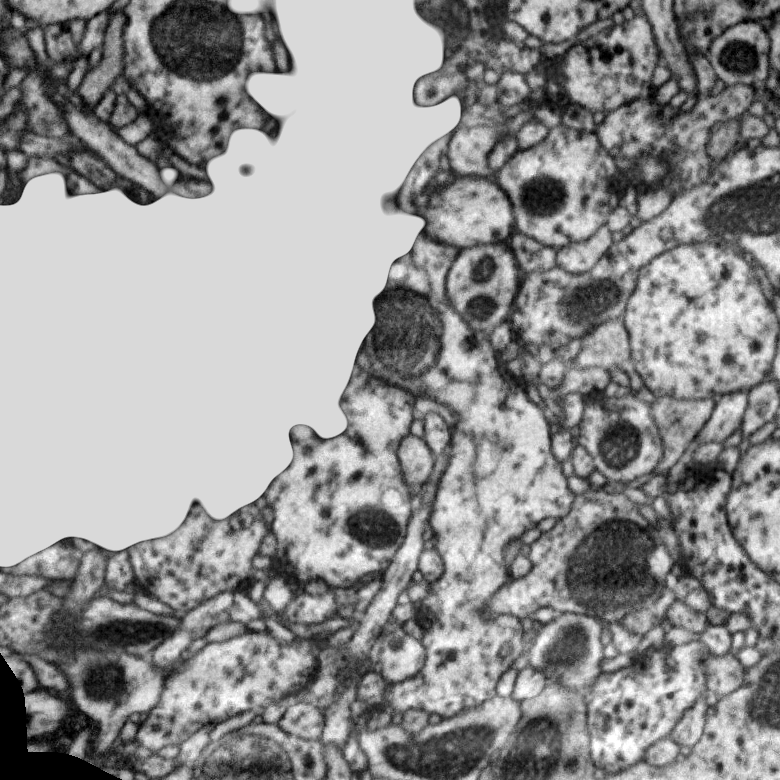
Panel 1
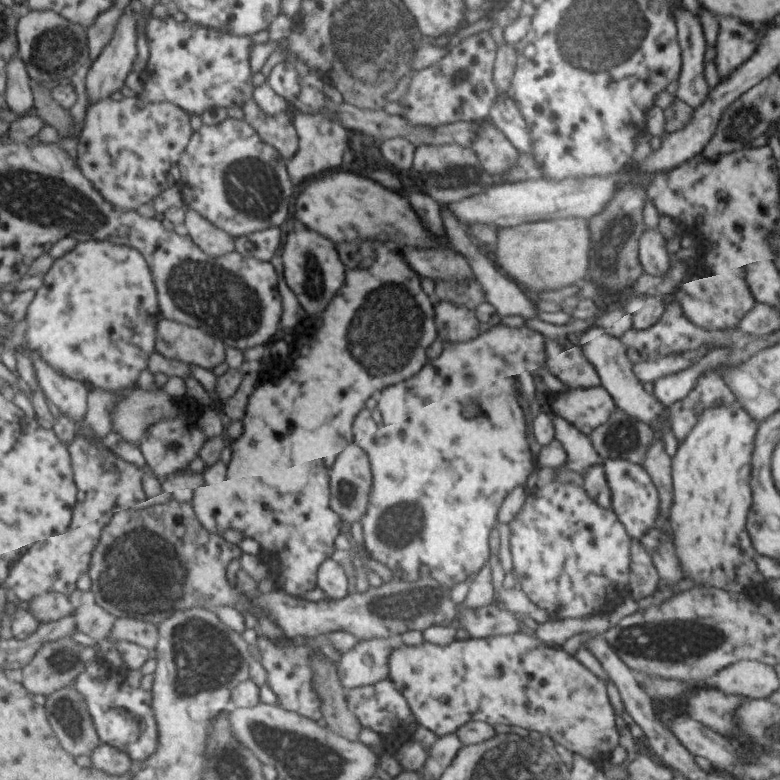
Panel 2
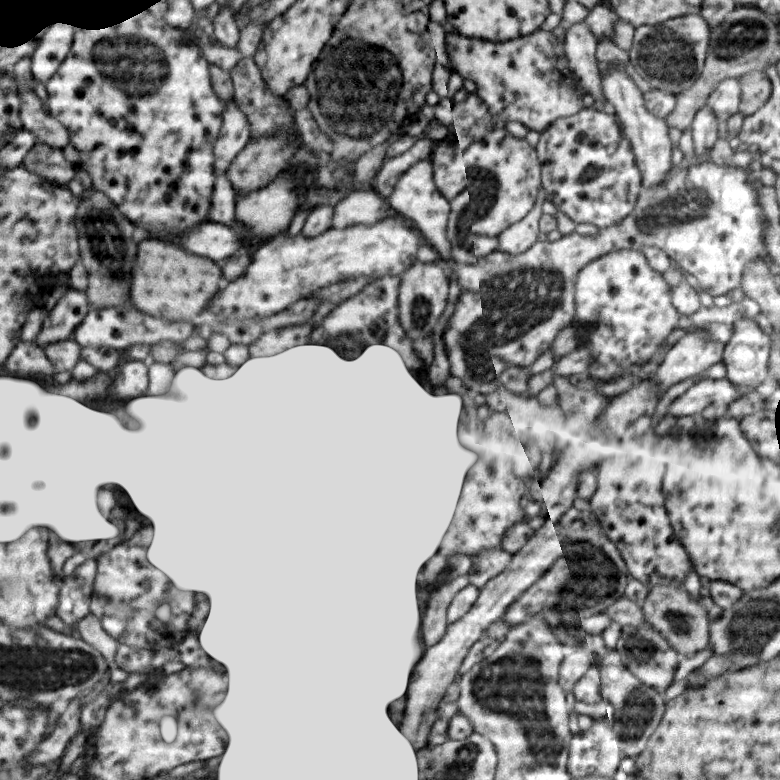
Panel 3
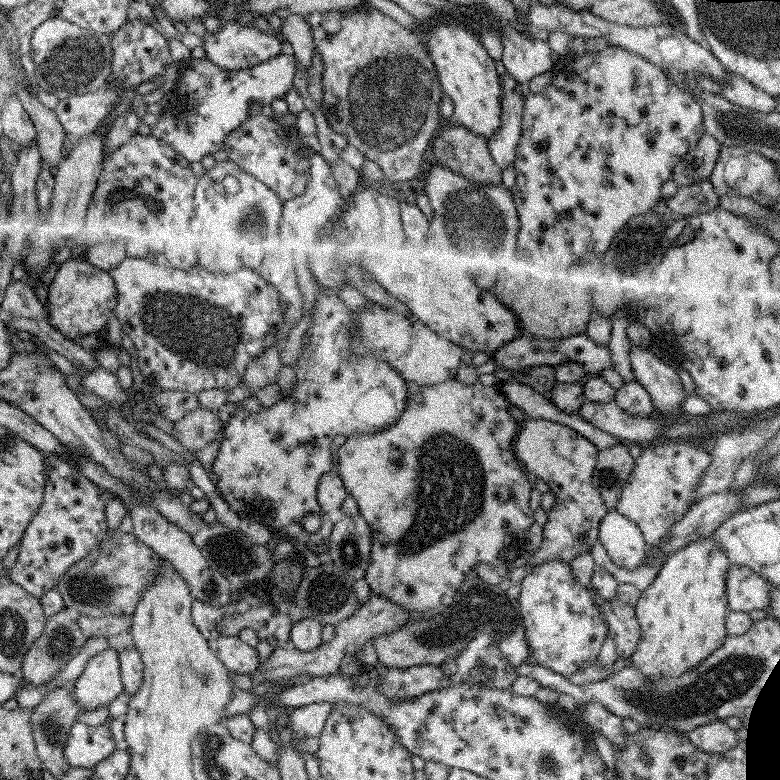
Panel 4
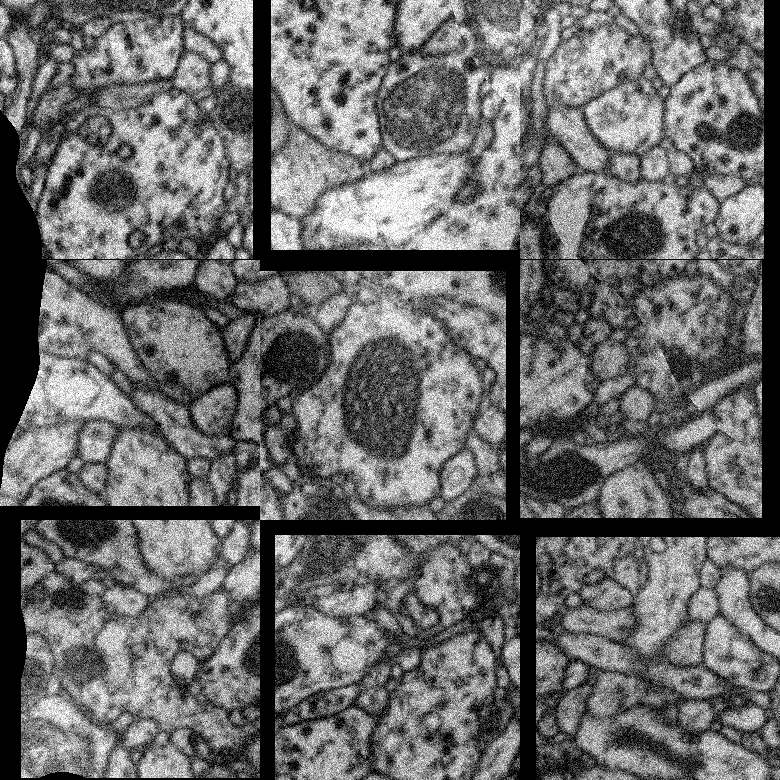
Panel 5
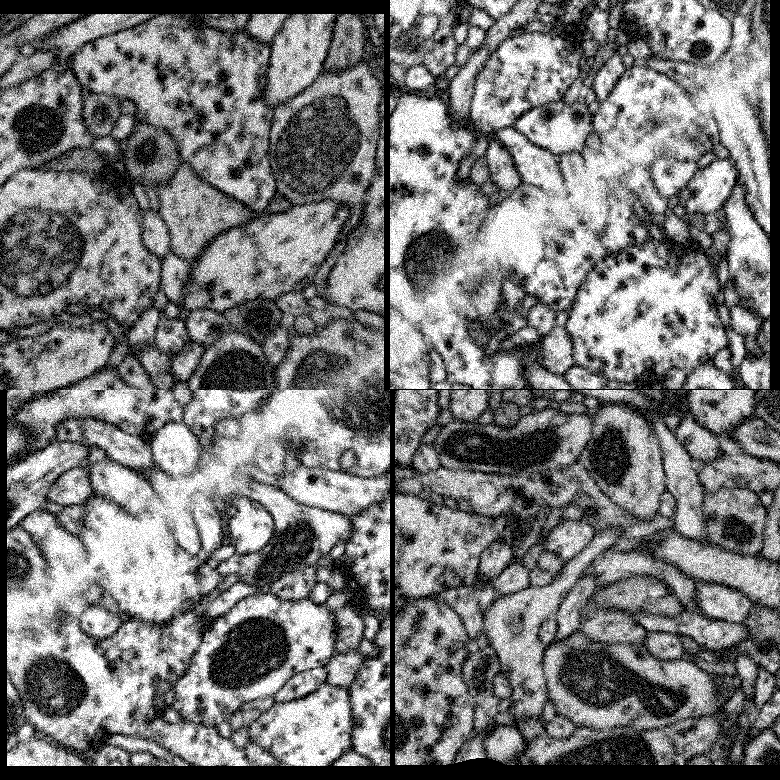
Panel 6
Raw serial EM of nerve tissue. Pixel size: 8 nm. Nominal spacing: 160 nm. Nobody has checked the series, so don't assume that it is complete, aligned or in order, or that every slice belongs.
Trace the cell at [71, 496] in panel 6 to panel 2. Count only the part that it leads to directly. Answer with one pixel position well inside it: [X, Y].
[770, 534]

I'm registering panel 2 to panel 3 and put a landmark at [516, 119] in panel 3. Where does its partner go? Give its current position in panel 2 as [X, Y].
[207, 111]

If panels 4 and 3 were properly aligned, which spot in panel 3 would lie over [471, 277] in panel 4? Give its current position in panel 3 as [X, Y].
[238, 265]

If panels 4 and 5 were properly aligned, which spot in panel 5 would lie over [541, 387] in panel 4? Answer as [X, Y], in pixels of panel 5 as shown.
[293, 289]

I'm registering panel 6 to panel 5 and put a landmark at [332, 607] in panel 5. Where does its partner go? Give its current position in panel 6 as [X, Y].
[304, 587]

